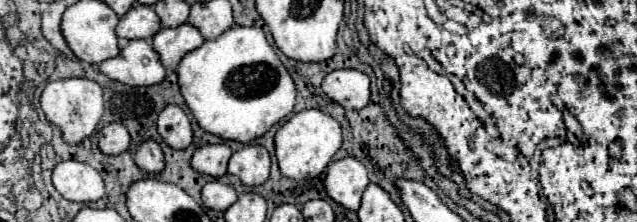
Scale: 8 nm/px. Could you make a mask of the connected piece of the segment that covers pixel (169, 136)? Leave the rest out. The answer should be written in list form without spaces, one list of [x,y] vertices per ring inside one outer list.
[[[169,104],[161,110],[159,120],[157,120],[157,130],[161,138],[171,146],[171,148],[187,148],[193,142],[193,130],[191,130],[191,120],[179,108],[177,104]]]

